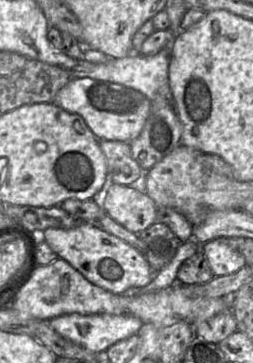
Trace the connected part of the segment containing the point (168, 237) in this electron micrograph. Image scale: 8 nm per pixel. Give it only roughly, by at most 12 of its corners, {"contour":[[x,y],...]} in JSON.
{"contour":[[160,222],[137,235],[153,273],[169,264],[181,244]]}

